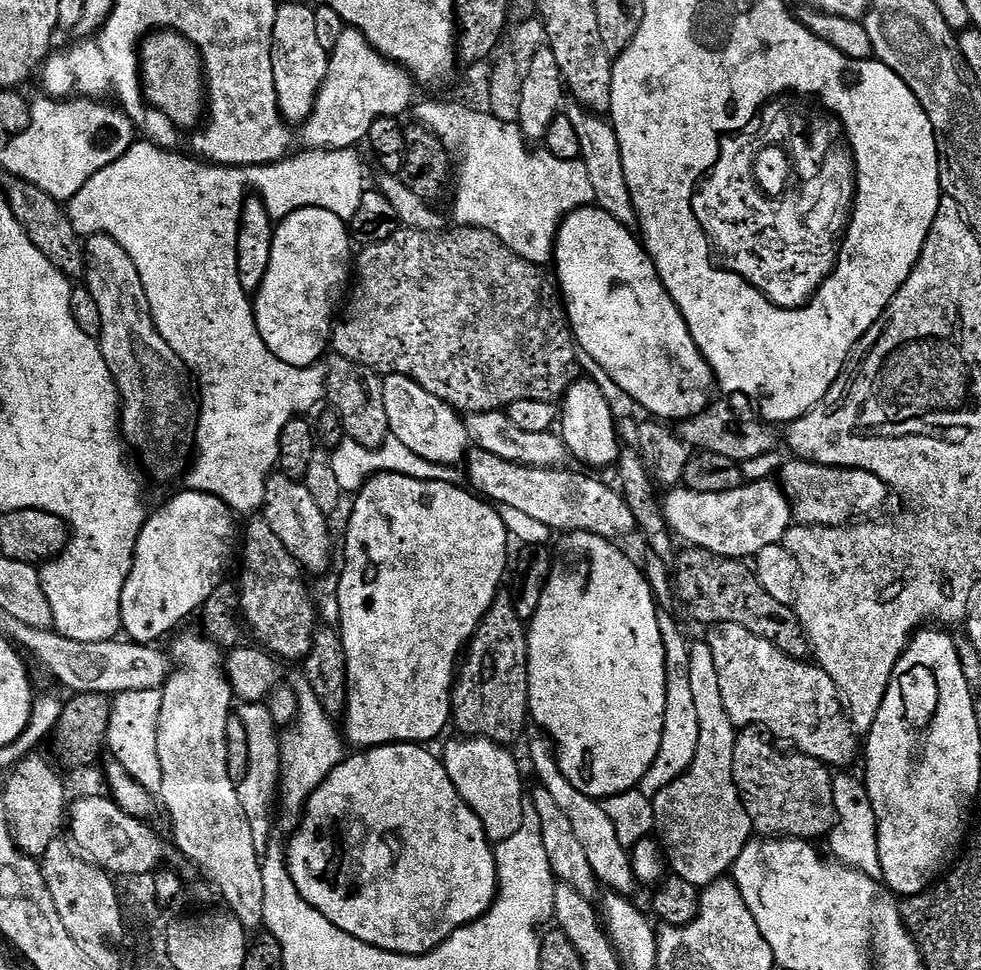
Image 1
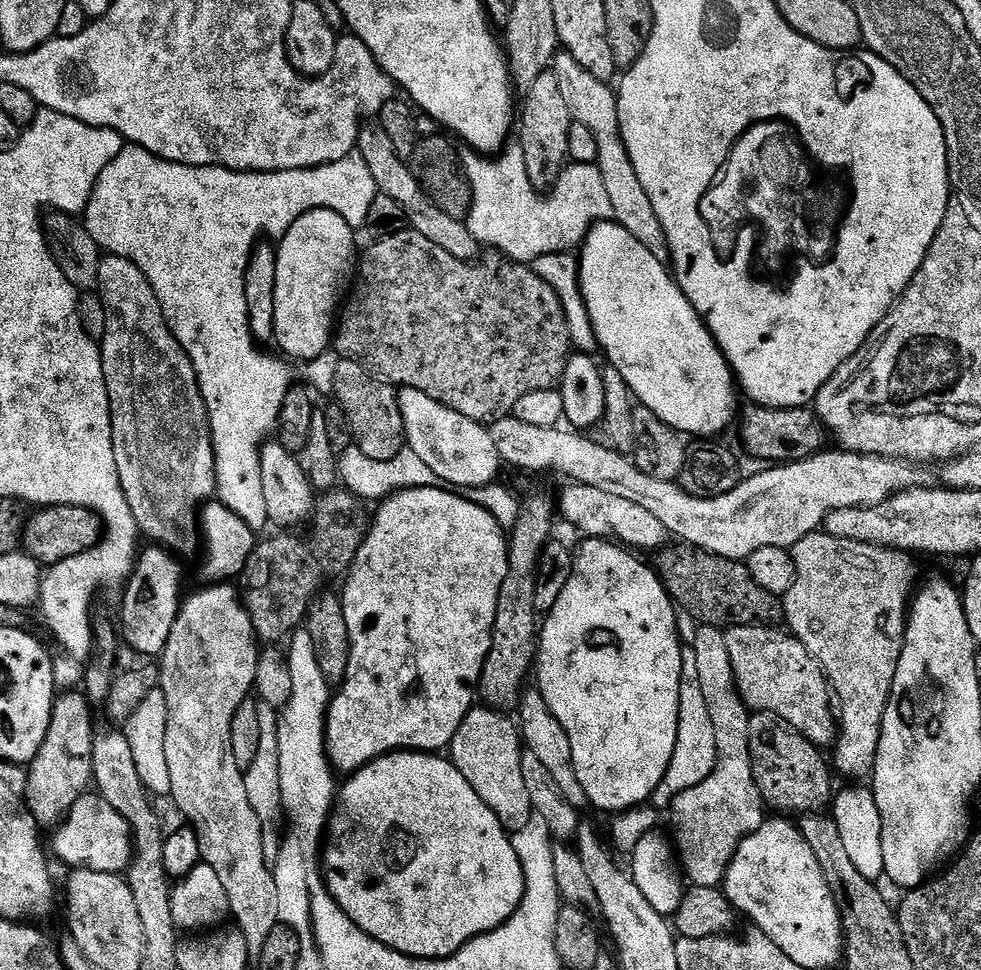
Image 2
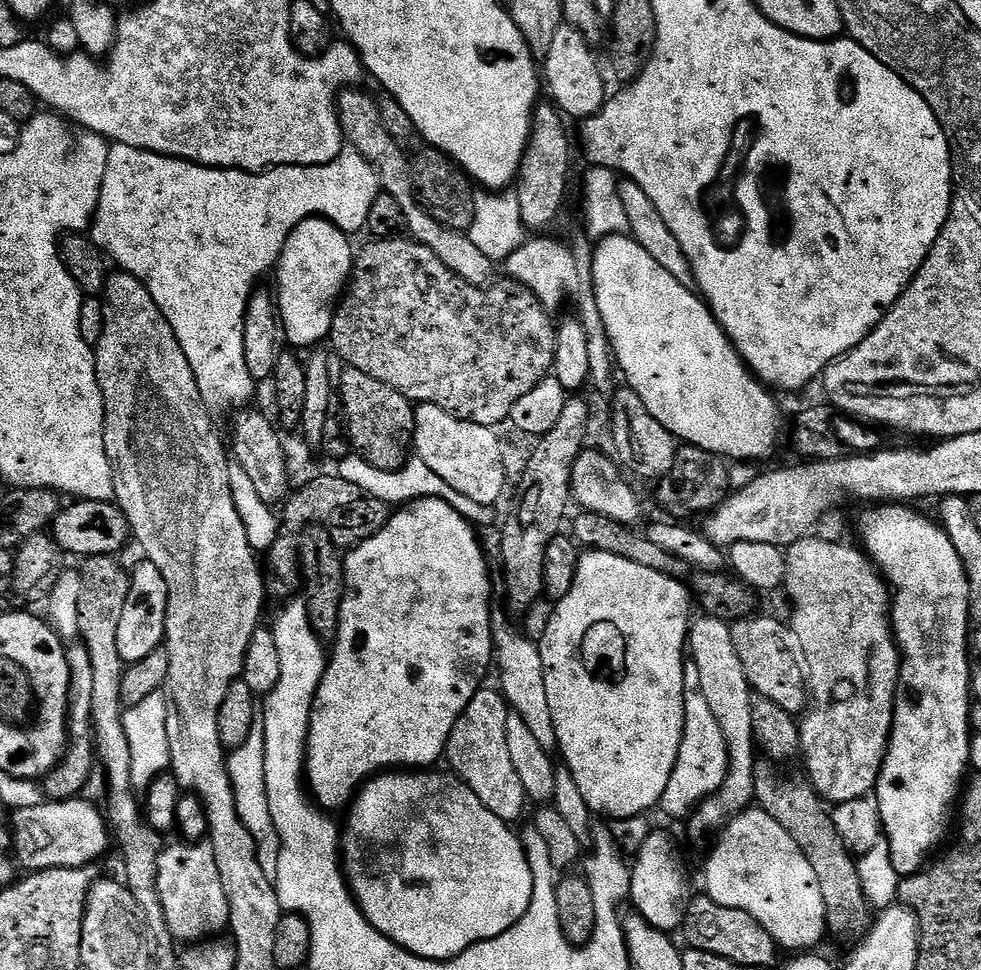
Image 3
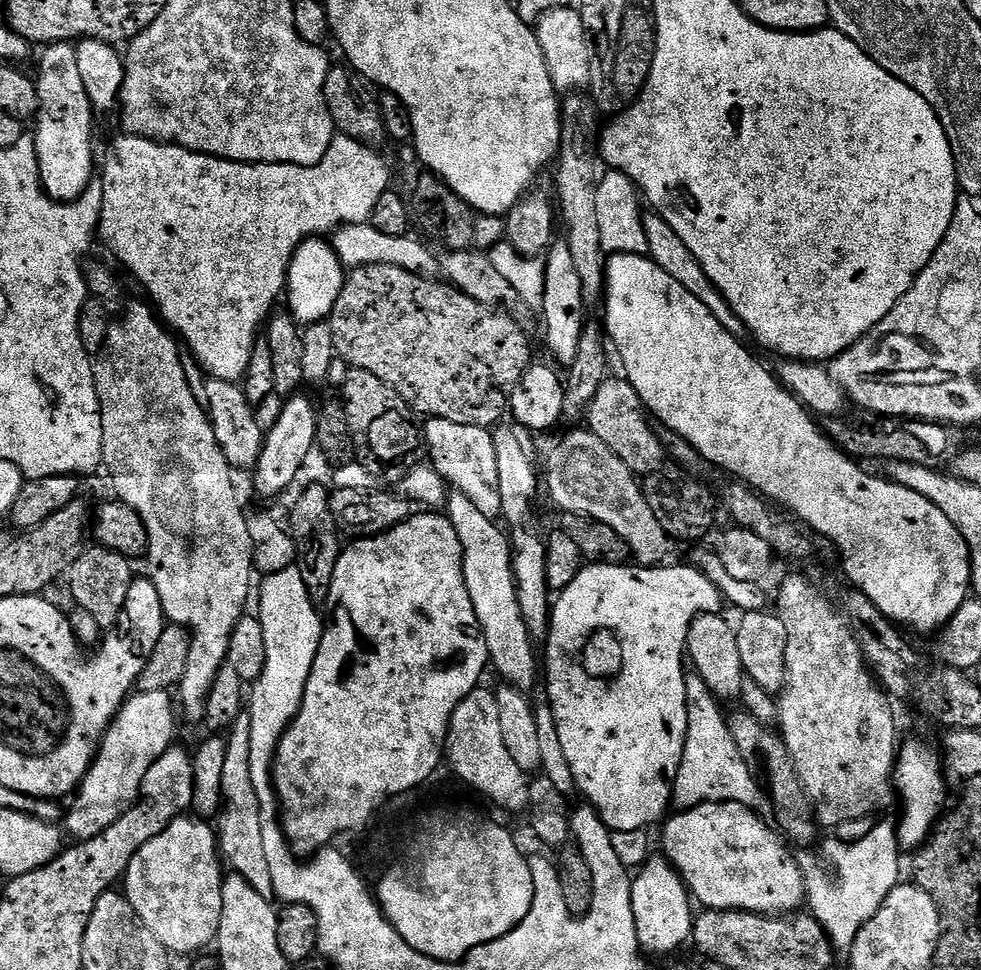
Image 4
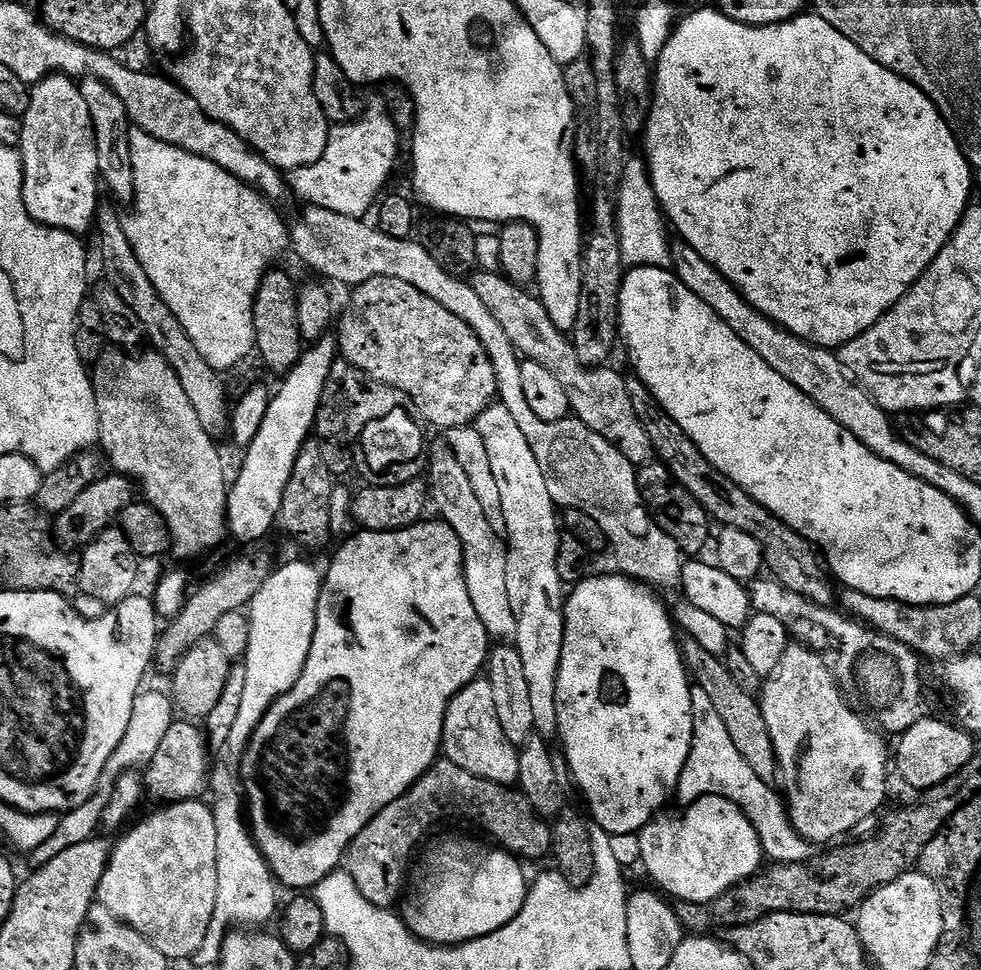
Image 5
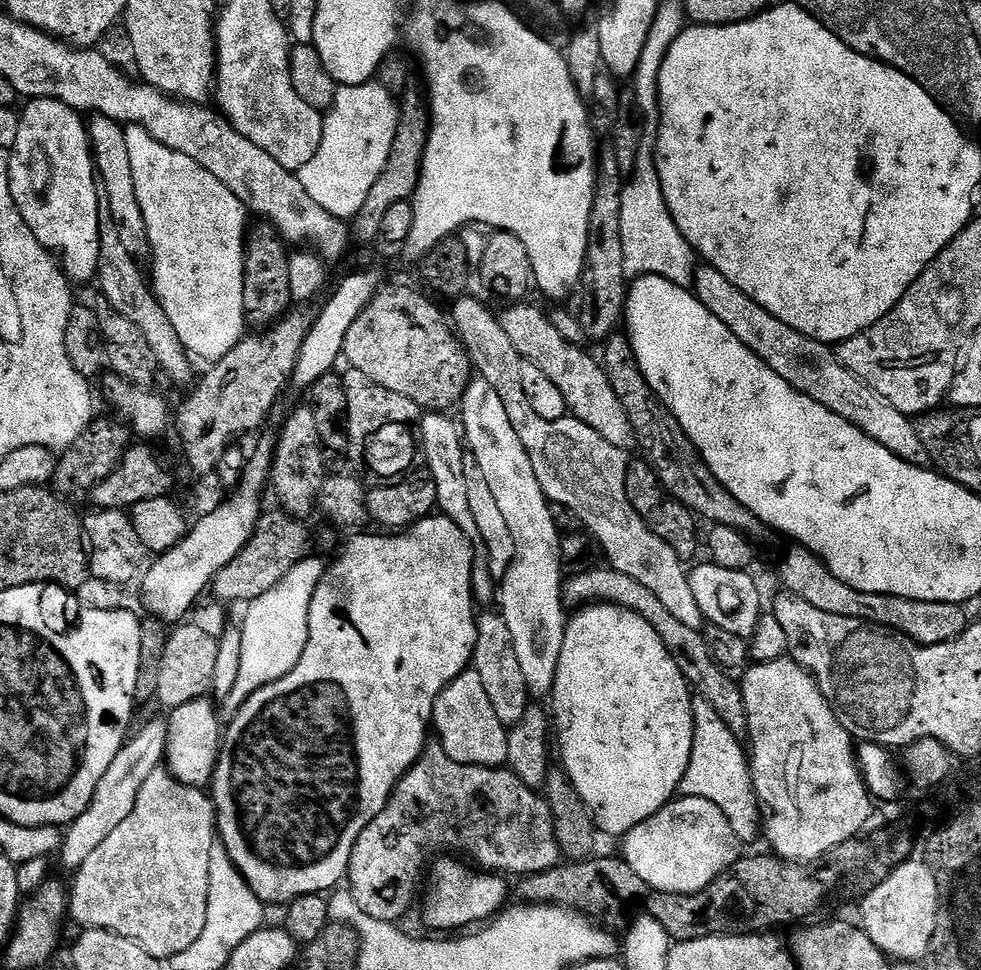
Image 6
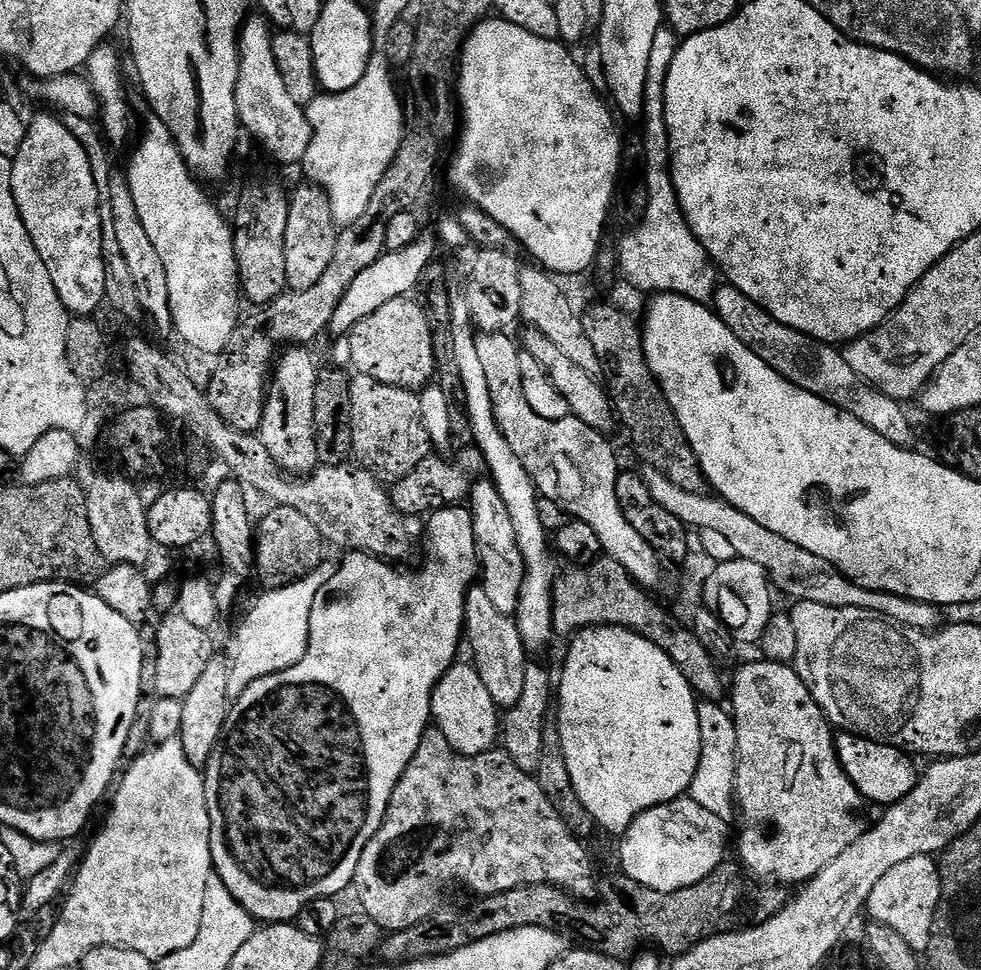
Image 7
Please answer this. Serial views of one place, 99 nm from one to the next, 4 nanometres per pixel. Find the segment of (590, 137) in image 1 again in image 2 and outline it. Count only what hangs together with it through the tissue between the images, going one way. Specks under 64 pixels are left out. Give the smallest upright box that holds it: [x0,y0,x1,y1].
[550,50,670,265]

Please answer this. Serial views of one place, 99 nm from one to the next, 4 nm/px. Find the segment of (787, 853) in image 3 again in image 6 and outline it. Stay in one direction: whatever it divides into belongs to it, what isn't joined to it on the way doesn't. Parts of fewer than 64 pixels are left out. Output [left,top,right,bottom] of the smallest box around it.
[622,796,742,894]

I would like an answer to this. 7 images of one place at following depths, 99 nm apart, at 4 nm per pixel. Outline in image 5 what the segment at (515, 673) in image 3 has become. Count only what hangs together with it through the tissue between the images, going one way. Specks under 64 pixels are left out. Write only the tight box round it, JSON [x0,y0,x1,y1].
[426,442,518,642]

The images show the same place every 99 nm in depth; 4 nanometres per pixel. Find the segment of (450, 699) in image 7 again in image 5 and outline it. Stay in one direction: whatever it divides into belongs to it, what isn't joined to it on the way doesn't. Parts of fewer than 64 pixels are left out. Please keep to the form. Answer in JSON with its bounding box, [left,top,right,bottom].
[442,678,520,786]

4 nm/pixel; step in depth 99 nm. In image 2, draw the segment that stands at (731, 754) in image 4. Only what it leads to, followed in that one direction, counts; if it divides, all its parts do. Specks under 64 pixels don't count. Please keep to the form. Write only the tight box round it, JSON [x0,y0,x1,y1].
[658,650,716,810]

